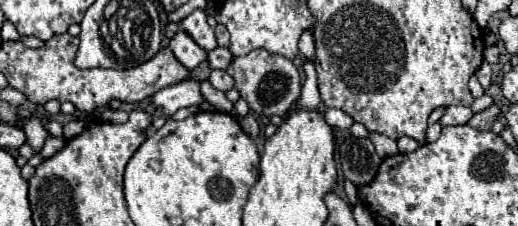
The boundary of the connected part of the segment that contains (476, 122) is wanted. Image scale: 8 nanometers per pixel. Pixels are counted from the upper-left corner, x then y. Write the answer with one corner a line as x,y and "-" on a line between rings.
490,105
488,109
480,111
480,113
474,113
472,119
468,121
470,127
476,127
480,131
490,131
492,129
492,123
496,121
496,117
500,115
500,107
498,105

